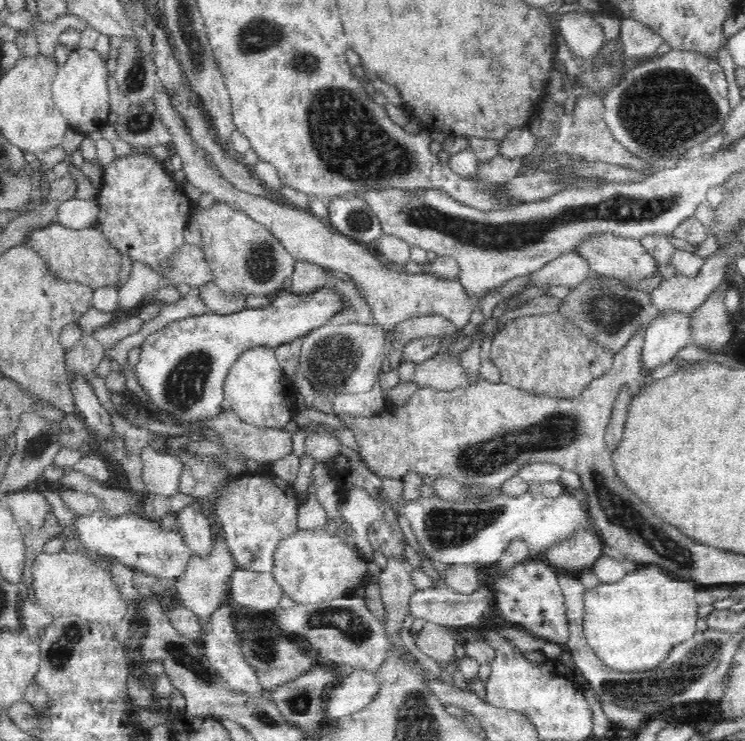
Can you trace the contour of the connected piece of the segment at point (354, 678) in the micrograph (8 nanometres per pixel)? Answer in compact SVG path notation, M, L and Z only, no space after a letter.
M354 671L346 674L342 683L330 691L328 700L324 701L324 720L322 725L330 725L332 722L360 712L366 708L378 690L378 681L374 674L364 673L364 671Z

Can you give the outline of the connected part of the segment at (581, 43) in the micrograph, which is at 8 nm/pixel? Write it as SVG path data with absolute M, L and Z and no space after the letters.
M567 11L561 15L559 34L576 56L590 56L605 44L602 27L588 12Z

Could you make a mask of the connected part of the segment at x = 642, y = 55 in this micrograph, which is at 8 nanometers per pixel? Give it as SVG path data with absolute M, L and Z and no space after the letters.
M634 19L621 21L620 35L624 56L628 63L649 59L656 49L663 44L660 36L649 26Z

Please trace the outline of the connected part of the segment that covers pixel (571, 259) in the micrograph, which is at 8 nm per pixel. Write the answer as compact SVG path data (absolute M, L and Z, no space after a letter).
M575 248L534 273L530 285L576 287L589 279L592 272L590 261Z

